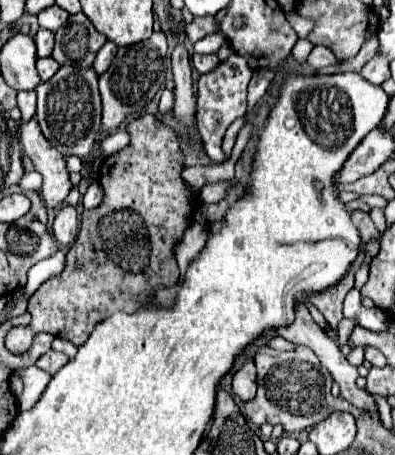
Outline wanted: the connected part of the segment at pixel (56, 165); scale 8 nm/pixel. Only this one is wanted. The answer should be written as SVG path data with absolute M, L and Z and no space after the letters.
M31 118L29 122L21 122L19 134L25 154L31 158L35 170L43 174L41 196L47 202L47 208L55 208L59 202L65 200L71 190L65 158L55 148L51 148L49 141L41 134L41 128L37 126L35 118Z

